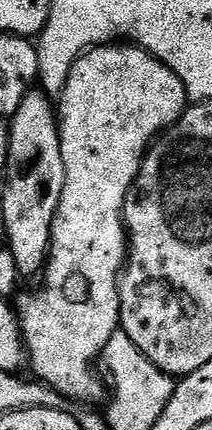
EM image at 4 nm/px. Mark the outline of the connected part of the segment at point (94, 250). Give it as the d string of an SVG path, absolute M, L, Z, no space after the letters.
M101 45L99 47L91 48L84 52L83 55L77 59L76 64L72 66L70 69L70 77L66 81L66 85L64 86L64 91L58 96L58 122L60 125L60 144L62 145L62 161L64 162L64 188L62 189L62 197L58 201L58 209L56 210L56 216L54 217L54 221L52 222L52 247L48 251L48 262L42 272L42 280L44 279L44 284L41 285L37 291L32 291L29 295L21 294L19 296L20 299L20 307L18 303L18 318L20 321L20 332L24 335L24 346L26 348L26 359L30 364L32 363L32 371L37 380L41 383L45 383L47 387L53 387L58 394L62 395L68 401L71 401L73 404L76 403L84 403L80 405L96 405L96 402L99 401L100 398L103 400L106 395L106 383L103 378L98 374L96 376L96 371L92 366L97 366L98 360L103 356L104 350L106 349L106 341L110 341L110 337L114 334L115 331L120 326L120 276L122 274L122 268L130 254L130 240L128 238L128 232L124 225L124 202L128 198L130 198L130 192L132 190L132 182L136 180L136 174L140 171L140 163L144 159L144 153L148 150L149 147L152 146L154 140L161 133L167 132L168 128L172 126L173 123L177 123L180 120L180 115L185 111L185 109L189 106L190 100L188 94L186 93L186 89L182 85L182 81L177 77L176 74L172 72L172 70L166 65L162 65L158 62L157 59L152 57L152 54L148 51L143 51L141 47L137 47L135 45Z

